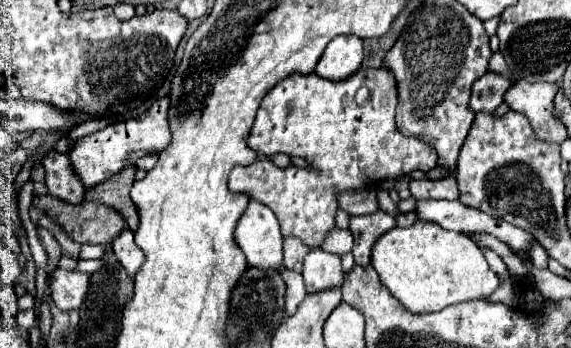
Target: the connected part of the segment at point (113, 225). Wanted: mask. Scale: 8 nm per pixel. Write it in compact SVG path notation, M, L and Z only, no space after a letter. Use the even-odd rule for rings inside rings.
M39 196L33 200L33 206L47 212L79 244L111 244L127 228L123 216L105 204L93 204L93 202L69 204L65 200L55 198L55 196Z

